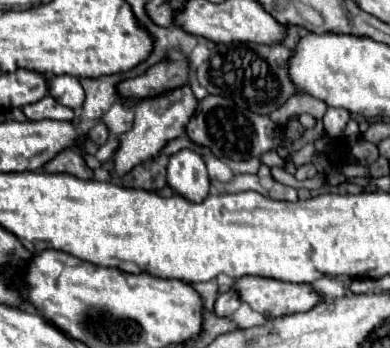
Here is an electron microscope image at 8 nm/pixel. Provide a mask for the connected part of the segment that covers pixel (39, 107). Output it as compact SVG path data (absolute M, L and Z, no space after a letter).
M44 96L42 100L28 104L22 108L28 120L74 120L74 110L58 104L52 96Z

